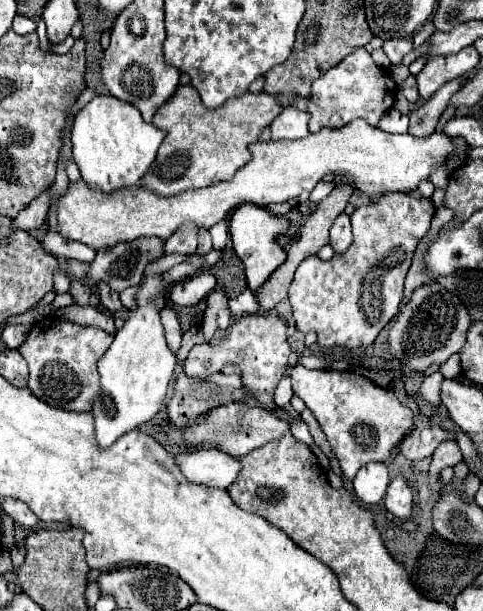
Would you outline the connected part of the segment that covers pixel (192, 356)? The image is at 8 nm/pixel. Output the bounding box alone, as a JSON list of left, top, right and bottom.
[183,312,291,404]

